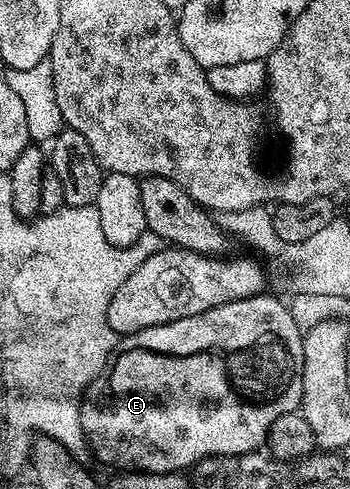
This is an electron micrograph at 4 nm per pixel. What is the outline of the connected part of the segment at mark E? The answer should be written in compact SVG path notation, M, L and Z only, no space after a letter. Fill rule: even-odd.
M260 295L230 301L213 307L201 315L189 315L173 323L145 327L145 331L128 333L118 342L117 348L102 373L87 389L81 410L81 427L87 437L90 452L107 465L116 465L119 471L137 473L179 473L187 471L205 457L238 457L240 453L253 453L264 448L269 431L281 415L296 412L303 403L303 334L297 327L286 304L275 297Z

